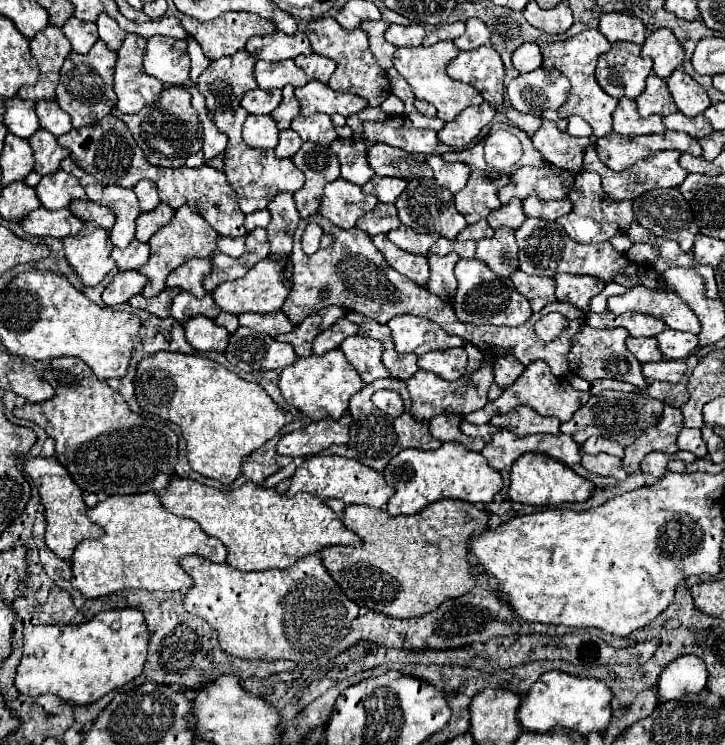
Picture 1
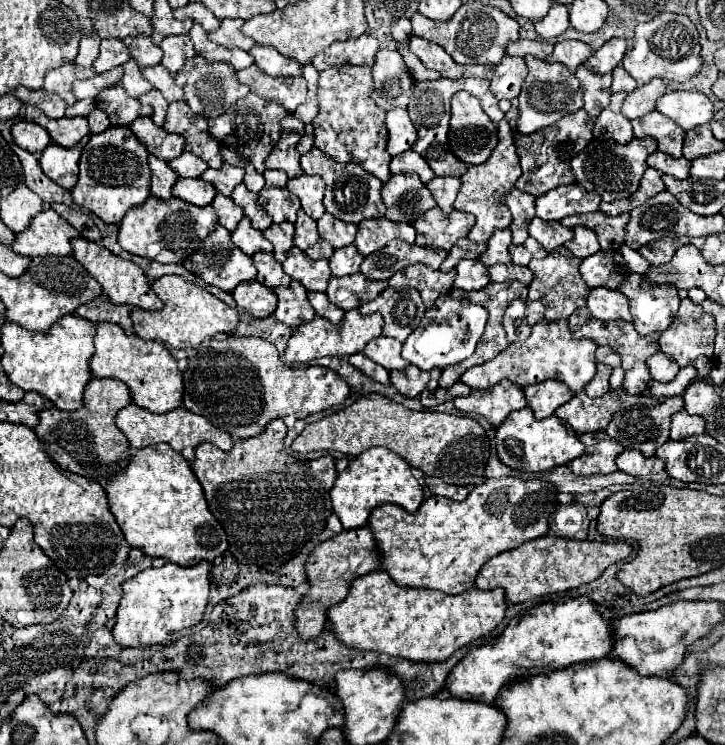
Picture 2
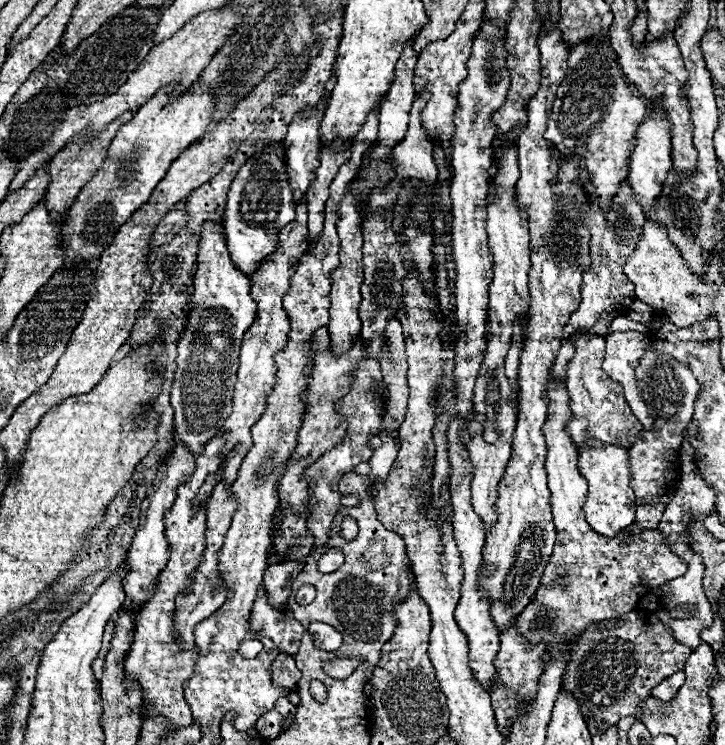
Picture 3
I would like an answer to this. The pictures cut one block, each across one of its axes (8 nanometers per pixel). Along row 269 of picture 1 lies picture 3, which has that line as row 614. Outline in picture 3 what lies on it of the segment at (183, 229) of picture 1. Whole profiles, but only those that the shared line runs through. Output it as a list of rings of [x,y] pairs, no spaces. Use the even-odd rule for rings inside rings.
[[[226,434],[210,438],[202,454],[196,456],[196,470],[190,474],[190,480],[184,482],[184,486],[178,486],[178,496],[174,502],[174,508],[166,514],[166,538],[170,542],[170,560],[162,568],[158,576],[156,590],[152,598],[142,606],[138,614],[138,622],[134,628],[134,642],[126,658],[126,672],[130,678],[136,678],[142,690],[144,704],[148,704],[156,714],[166,716],[176,728],[188,726],[192,722],[192,710],[188,702],[184,700],[184,688],[186,682],[190,680],[190,674],[194,672],[198,650],[180,650],[180,642],[176,638],[176,628],[174,628],[174,616],[176,616],[176,598],[184,592],[194,582],[194,572],[198,568],[198,562],[202,560],[204,548],[206,548],[206,508],[208,500],[204,500],[200,506],[194,506],[194,498],[198,494],[198,488],[202,482],[210,476],[216,474],[218,466],[224,460],[222,448],[226,444]]]

